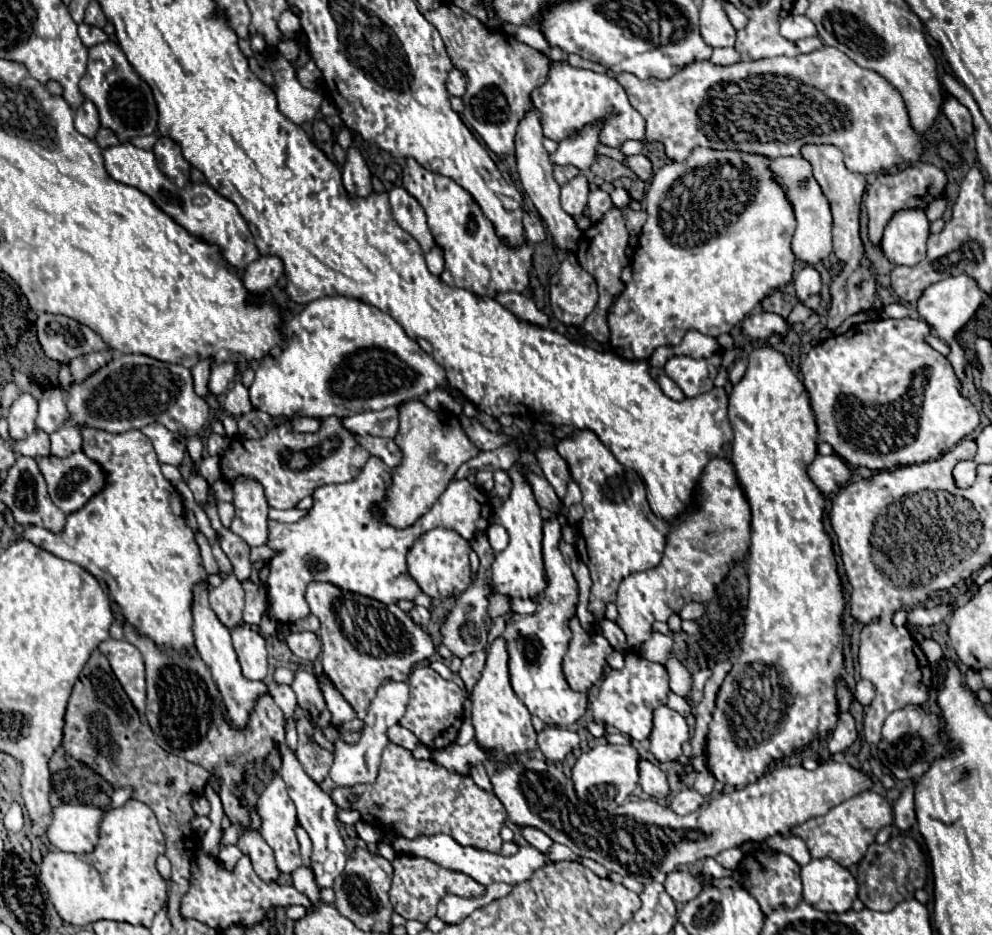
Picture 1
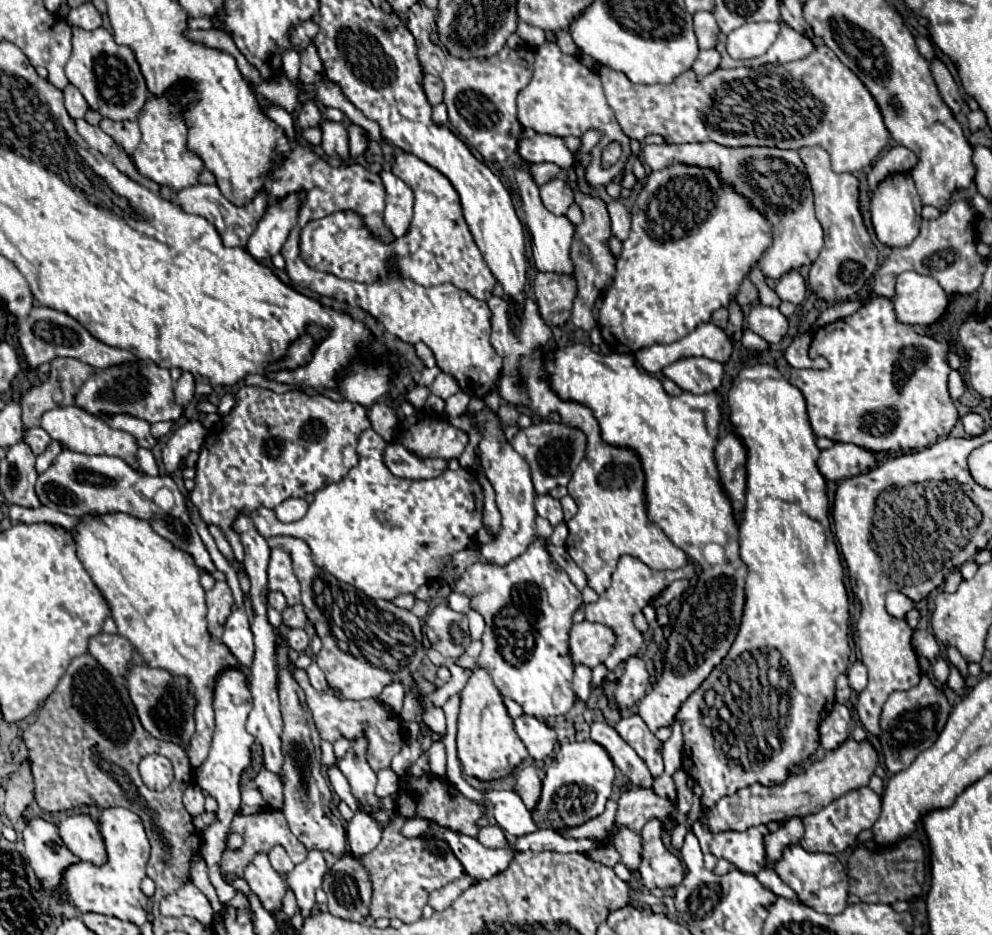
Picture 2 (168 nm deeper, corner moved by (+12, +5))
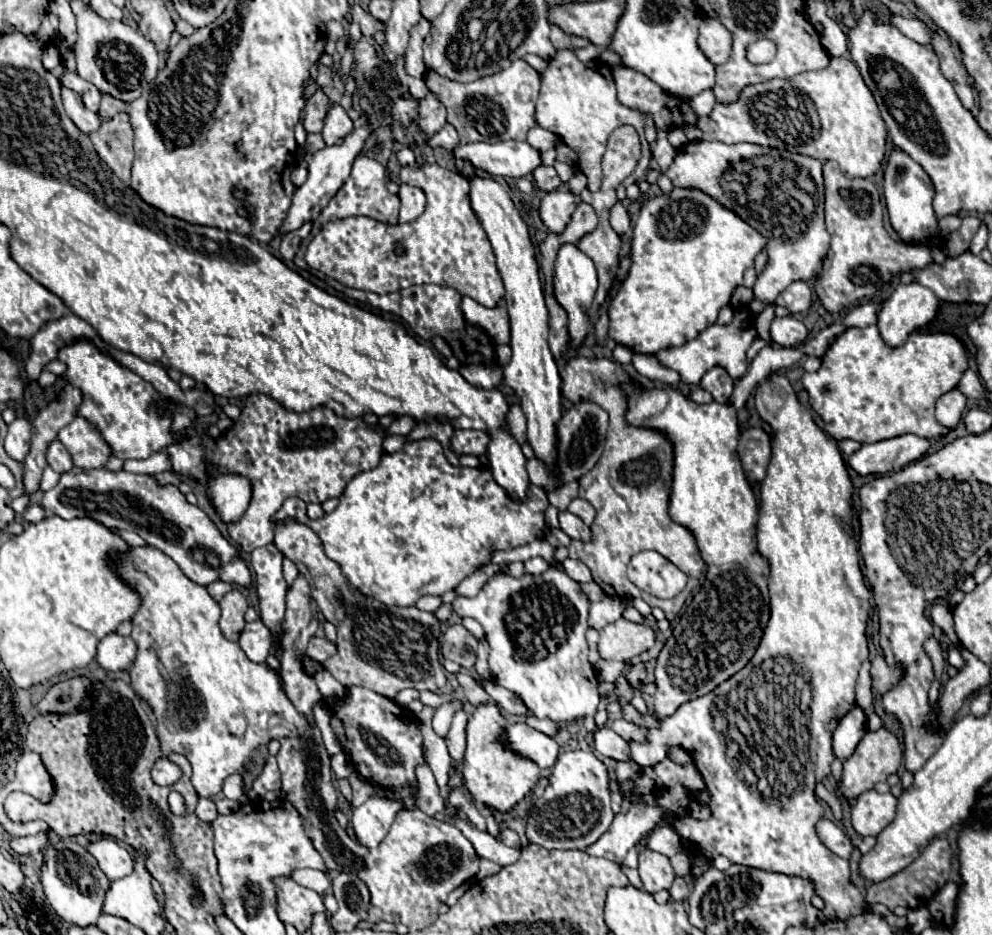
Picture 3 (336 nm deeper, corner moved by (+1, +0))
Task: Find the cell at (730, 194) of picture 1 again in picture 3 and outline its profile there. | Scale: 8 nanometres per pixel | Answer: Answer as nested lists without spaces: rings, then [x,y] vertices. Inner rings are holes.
[[[673,187],[671,193],[649,199],[635,223],[631,243],[631,269],[609,307],[609,337],[633,353],[653,355],[667,347],[679,347],[695,339],[705,327],[717,321],[719,309],[729,305],[733,291],[743,285],[745,269],[765,249],[767,239],[739,215],[717,203],[699,189]]]

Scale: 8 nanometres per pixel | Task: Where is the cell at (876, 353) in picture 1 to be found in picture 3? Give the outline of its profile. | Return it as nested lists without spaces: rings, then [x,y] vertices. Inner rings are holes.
[[[869,325],[869,327],[849,327],[845,329],[837,339],[835,343],[827,349],[827,353],[821,357],[821,369],[815,371],[815,373],[805,373],[803,375],[803,387],[807,389],[809,393],[809,403],[811,407],[817,411],[817,415],[823,419],[825,423],[825,433],[829,433],[833,439],[841,441],[841,439],[853,439],[853,441],[859,441],[859,443],[877,443],[877,441],[885,441],[885,439],[893,439],[897,435],[907,435],[907,433],[913,433],[921,439],[939,439],[939,437],[945,437],[947,433],[951,433],[953,429],[941,425],[937,419],[935,419],[935,403],[941,395],[945,395],[947,391],[955,389],[963,371],[967,369],[967,353],[963,349],[963,345],[959,343],[959,339],[955,339],[953,335],[947,335],[947,333],[911,333],[909,339],[905,341],[903,347],[889,347],[883,339],[881,339],[881,333],[879,333],[879,327],[877,325]]]

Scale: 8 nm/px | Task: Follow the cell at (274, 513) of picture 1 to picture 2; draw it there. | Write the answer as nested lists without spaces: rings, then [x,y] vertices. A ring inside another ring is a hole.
[[[288,498],[284,500],[282,504],[278,504],[274,508],[276,516],[282,520],[282,522],[294,522],[294,520],[300,520],[308,510],[308,502],[304,498]]]

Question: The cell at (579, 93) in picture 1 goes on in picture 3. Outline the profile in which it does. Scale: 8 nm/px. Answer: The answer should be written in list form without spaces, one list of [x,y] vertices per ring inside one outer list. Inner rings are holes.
[[[559,49],[557,55],[547,63],[547,69],[541,75],[541,91],[535,107],[535,123],[551,133],[557,133],[563,143],[573,147],[579,153],[579,159],[585,161],[585,175],[589,179],[587,189],[597,191],[601,185],[601,157],[605,151],[605,139],[621,127],[621,125],[633,125],[639,133],[641,145],[643,145],[643,157],[640,158],[631,177],[626,179],[617,188],[617,198],[626,198],[626,187],[631,181],[637,182],[646,176],[651,159],[650,145],[645,141],[643,125],[645,117],[639,111],[633,111],[629,107],[619,105],[615,95],[615,83],[613,77],[605,65],[605,75],[601,75],[597,69],[587,67],[581,63],[571,49]]]

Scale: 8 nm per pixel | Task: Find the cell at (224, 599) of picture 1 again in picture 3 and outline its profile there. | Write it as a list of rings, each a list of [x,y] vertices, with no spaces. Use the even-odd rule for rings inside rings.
[[[239,589],[229,591],[221,601],[221,619],[219,619],[219,627],[223,631],[223,635],[229,641],[237,641],[243,625],[245,625],[245,611],[247,611],[247,599]]]

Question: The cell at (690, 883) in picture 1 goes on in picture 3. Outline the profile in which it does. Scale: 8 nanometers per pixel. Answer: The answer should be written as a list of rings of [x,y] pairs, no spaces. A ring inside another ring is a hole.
[[[641,853],[639,875],[647,893],[669,889],[677,877],[671,867],[669,857],[661,853]]]

